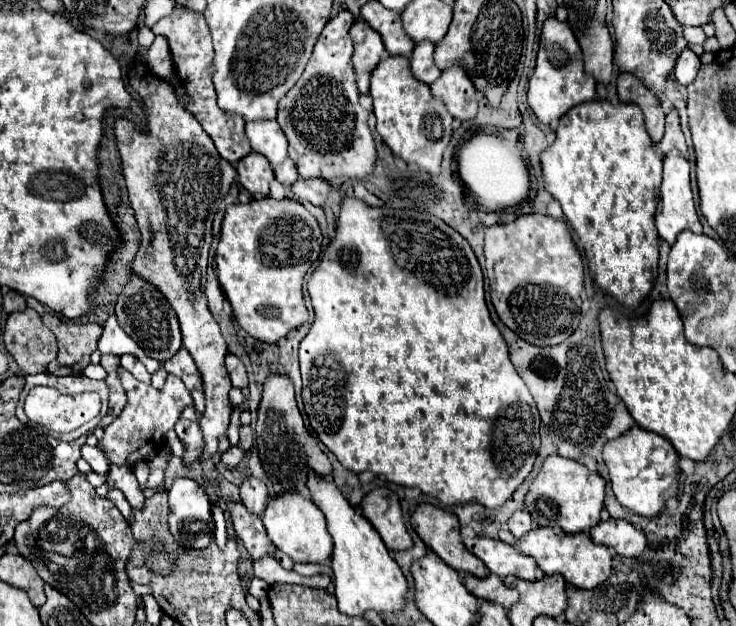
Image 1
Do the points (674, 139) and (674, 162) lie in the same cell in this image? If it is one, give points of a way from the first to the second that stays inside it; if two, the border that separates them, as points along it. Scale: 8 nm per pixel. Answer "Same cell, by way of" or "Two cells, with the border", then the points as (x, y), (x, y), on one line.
Two cells, with the border (665, 155), (667, 155), (667, 153), (670, 153), (671, 151), (679, 150), (683, 154), (683, 157), (690, 159)

